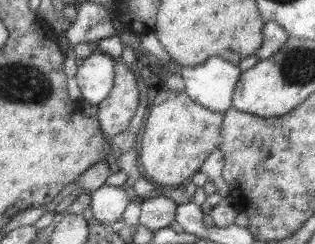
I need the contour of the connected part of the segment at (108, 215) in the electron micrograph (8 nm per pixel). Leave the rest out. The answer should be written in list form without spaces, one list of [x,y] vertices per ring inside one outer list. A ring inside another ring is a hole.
[[[102,185],[89,195],[88,214],[105,227],[110,227],[113,222],[120,220],[127,203],[130,201],[127,199],[125,191],[117,186]]]

